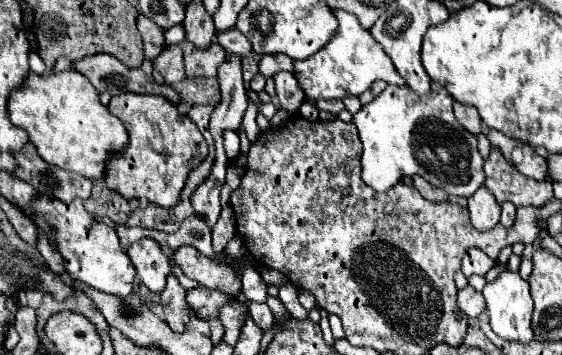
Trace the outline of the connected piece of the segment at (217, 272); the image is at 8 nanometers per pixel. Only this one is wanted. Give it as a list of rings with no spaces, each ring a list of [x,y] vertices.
[[[180,246],[174,252],[174,262],[190,280],[196,280],[206,288],[222,288],[222,292],[230,296],[240,292],[240,280],[234,270],[218,260],[202,256],[194,246]]]

